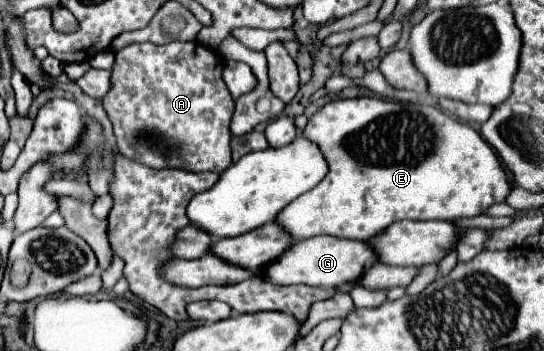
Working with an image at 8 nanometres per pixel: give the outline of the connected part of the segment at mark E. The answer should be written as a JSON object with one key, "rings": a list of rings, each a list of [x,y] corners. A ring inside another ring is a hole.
{"rings":[[[358,97],[358,99],[340,99],[340,101],[332,101],[326,103],[322,109],[318,109],[308,125],[302,131],[302,137],[306,137],[308,141],[312,141],[314,145],[318,145],[318,149],[322,151],[322,155],[326,157],[328,163],[328,173],[326,177],[308,193],[304,193],[302,197],[296,197],[290,205],[286,205],[282,209],[282,213],[278,213],[278,217],[274,221],[278,221],[278,225],[282,225],[292,241],[298,239],[308,239],[314,235],[334,235],[334,237],[342,237],[342,239],[354,239],[354,241],[368,241],[370,237],[378,235],[380,231],[384,231],[388,225],[402,221],[402,219],[412,219],[412,221],[446,221],[446,219],[454,219],[454,217],[472,217],[472,215],[480,215],[482,209],[490,207],[492,203],[502,203],[510,191],[510,183],[506,179],[506,173],[494,153],[494,149],[468,125],[462,123],[450,115],[444,115],[442,109],[428,105],[428,103],[400,103],[400,101],[384,101],[378,97]]]}

